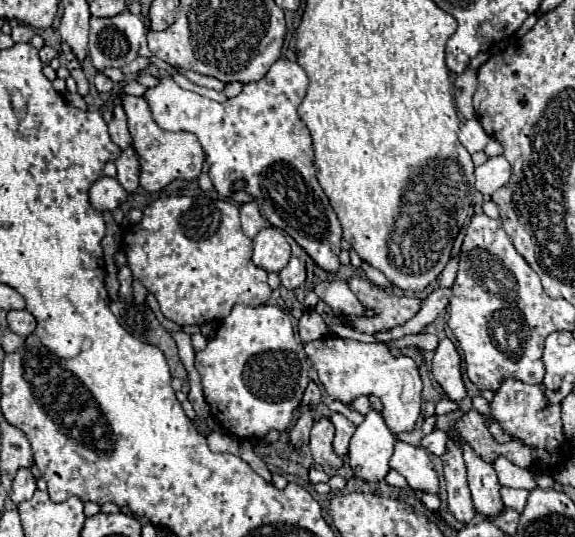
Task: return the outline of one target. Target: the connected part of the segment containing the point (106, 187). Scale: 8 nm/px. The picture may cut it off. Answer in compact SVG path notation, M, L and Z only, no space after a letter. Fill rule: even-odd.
M101 176L91 188L89 188L89 202L95 210L105 212L105 210L115 210L127 200L125 188L109 176Z

